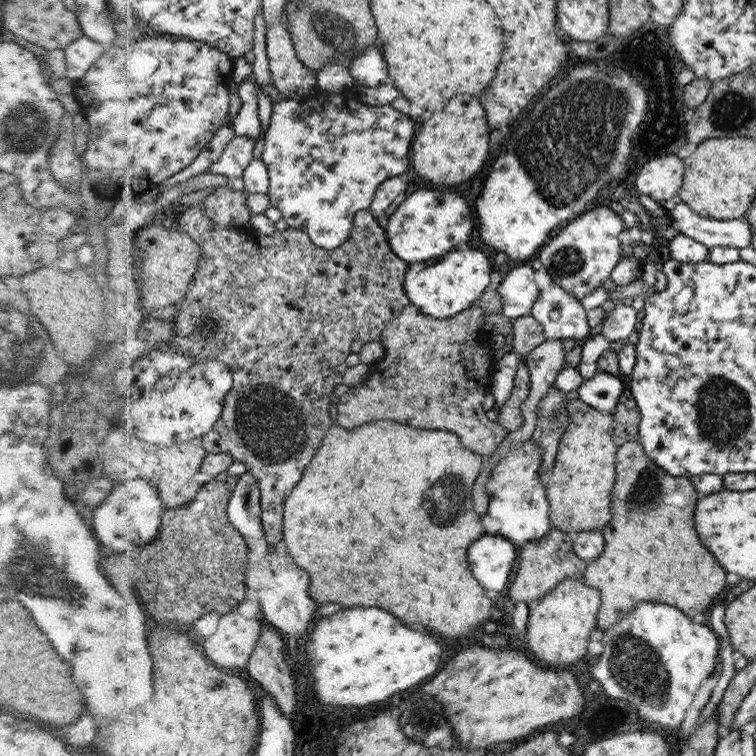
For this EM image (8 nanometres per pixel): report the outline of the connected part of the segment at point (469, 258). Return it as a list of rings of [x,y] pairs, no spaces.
[[[456,249],[454,252],[447,252],[445,255],[409,265],[410,272],[405,274],[404,289],[405,295],[413,304],[416,304],[422,314],[432,318],[451,318],[460,314],[463,310],[468,310],[482,296],[486,286],[490,284],[490,274],[492,274],[492,264],[486,258],[486,254],[478,250]]]

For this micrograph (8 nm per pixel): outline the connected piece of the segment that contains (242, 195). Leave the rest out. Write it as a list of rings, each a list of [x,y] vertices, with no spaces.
[[[218,186],[204,200],[208,217],[220,225],[231,229],[248,228],[252,226],[252,218],[256,214],[248,208],[248,195],[243,191],[236,191],[232,186]]]

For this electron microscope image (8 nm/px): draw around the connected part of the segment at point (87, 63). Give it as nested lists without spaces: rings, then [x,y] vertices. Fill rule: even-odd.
[[[83,34],[66,46],[63,51],[65,52],[66,76],[74,81],[81,80],[90,66],[102,56],[104,46]]]

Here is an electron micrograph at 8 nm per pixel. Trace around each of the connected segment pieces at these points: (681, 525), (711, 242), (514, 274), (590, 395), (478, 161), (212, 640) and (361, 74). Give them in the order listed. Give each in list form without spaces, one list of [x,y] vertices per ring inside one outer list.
[[[638,439],[632,440],[618,446],[616,486],[613,488],[612,496],[614,520],[610,524],[614,528],[600,530],[605,538],[604,550],[598,559],[588,562],[582,579],[590,588],[596,588],[601,593],[598,629],[601,633],[608,631],[641,602],[670,604],[690,618],[700,614],[726,586],[726,580],[724,580],[726,572],[716,562],[716,558],[712,558],[704,550],[694,530],[694,506],[698,500],[698,493],[690,477],[672,476],[650,460]]]
[[[681,201],[674,207],[669,218],[672,231],[697,240],[709,250],[717,246],[733,246],[740,249],[751,246],[752,229],[744,219],[708,219],[699,216]]]
[[[522,262],[520,268],[514,268],[497,286],[502,296],[503,314],[515,320],[530,314],[534,303],[538,300],[539,289],[534,281],[534,268]]]
[[[601,371],[596,373],[592,378],[584,379],[583,383],[577,389],[580,400],[583,400],[586,404],[592,406],[592,408],[600,411],[613,411],[618,404],[623,390],[624,384],[622,384],[622,380],[620,380],[617,375]]]
[[[460,94],[454,96],[454,100],[450,100],[445,109],[434,114],[429,114],[428,118],[424,117],[421,121],[418,134],[413,140],[412,152],[412,168],[416,170],[416,174],[432,184],[440,184],[440,186],[454,186],[454,184],[462,184],[466,180],[470,180],[484,164],[484,156],[488,156],[488,125],[486,116],[484,116],[484,108],[480,106],[480,102],[472,96]]]
[[[228,613],[220,618],[217,631],[203,639],[202,646],[205,654],[225,670],[246,668],[262,636],[262,630],[267,624],[266,620],[248,620],[240,613]]]
[[[380,46],[369,48],[364,54],[361,54],[353,65],[350,66],[351,73],[354,75],[356,85],[362,85],[368,88],[378,88],[380,85],[386,85],[390,82],[389,70],[382,58],[383,52]]]

